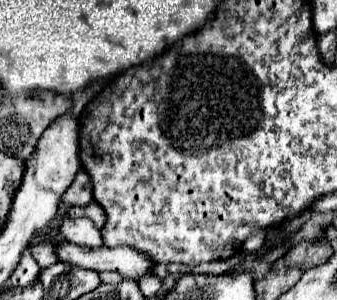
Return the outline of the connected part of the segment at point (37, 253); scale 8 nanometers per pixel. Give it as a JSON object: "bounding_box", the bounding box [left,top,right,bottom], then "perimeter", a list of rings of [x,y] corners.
{"bounding_box":[32,240,58,268],"perimeter":[[[44,240],[40,244],[32,244],[32,256],[36,258],[36,262],[38,262],[40,268],[46,268],[46,266],[58,262],[52,240]]]}

